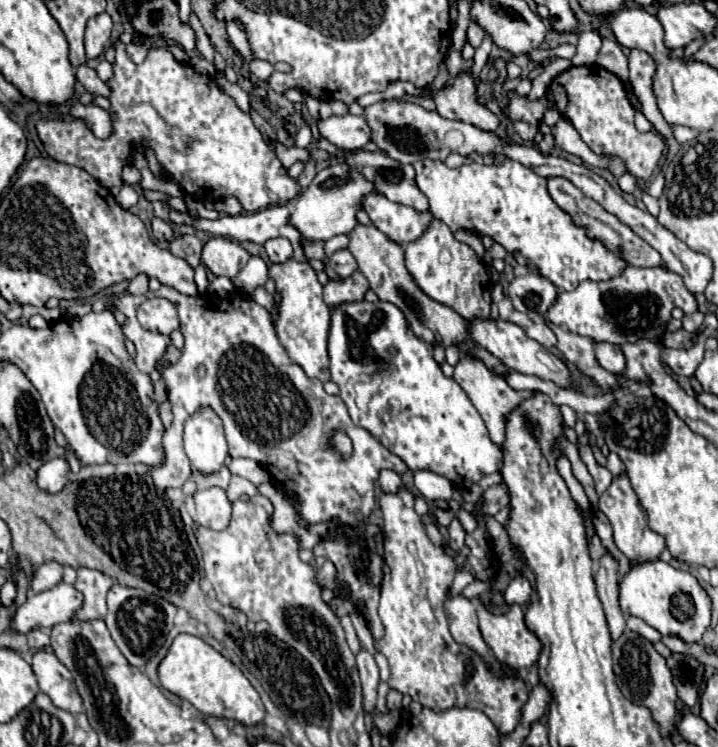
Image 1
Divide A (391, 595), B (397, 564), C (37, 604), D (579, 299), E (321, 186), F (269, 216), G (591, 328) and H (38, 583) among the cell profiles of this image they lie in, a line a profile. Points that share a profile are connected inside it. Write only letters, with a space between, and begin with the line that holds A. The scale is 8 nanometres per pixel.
A B
C
D G
E
F
H

